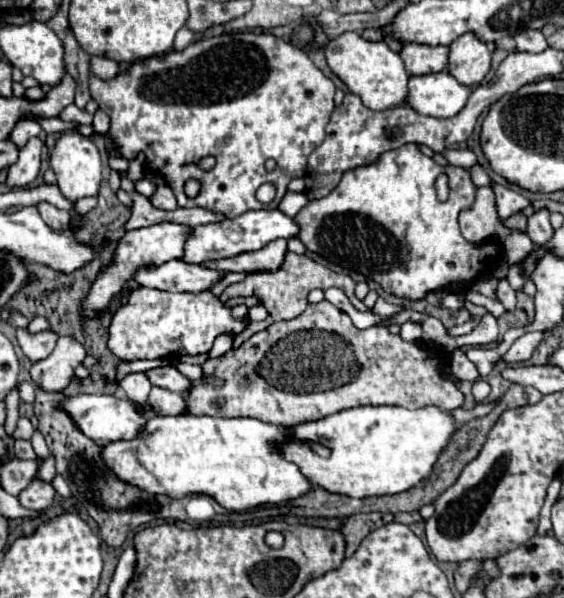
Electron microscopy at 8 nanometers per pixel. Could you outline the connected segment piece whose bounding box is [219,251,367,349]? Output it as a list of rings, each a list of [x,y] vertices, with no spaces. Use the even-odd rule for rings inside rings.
[[[291,251],[287,253],[283,265],[281,265],[275,273],[251,273],[251,275],[247,275],[245,281],[235,283],[235,285],[229,285],[229,287],[221,293],[221,297],[219,297],[221,301],[231,299],[231,297],[249,297],[249,295],[255,295],[255,297],[265,305],[265,309],[269,311],[269,317],[267,317],[267,319],[260,322],[251,322],[233,339],[232,349],[237,349],[243,341],[247,341],[251,335],[267,329],[271,323],[299,317],[299,315],[307,309],[307,305],[309,305],[309,301],[307,301],[309,291],[313,291],[313,289],[323,289],[323,291],[325,291],[325,289],[329,289],[329,287],[339,287],[341,291],[345,291],[345,295],[349,297],[349,301],[351,301],[359,311],[367,311],[367,307],[363,305],[363,301],[357,299],[357,295],[355,295],[355,281],[353,281],[349,275],[331,271],[329,267],[323,267],[323,265],[315,263],[311,257],[307,257],[307,255],[297,255],[297,253],[291,253]]]

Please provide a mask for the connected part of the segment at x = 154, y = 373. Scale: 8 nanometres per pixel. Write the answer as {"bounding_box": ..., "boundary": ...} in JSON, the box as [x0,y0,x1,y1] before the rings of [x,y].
{"bounding_box":[147,367,191,397],"boundary":[[[157,367],[157,369],[151,369],[151,371],[147,371],[147,377],[149,377],[149,381],[153,383],[153,385],[157,385],[157,387],[163,387],[163,389],[169,389],[169,391],[175,391],[175,393],[179,393],[179,395],[183,395],[183,397],[187,397],[187,393],[189,393],[189,389],[191,389],[191,381],[185,377],[185,375],[181,375],[175,367]]]}

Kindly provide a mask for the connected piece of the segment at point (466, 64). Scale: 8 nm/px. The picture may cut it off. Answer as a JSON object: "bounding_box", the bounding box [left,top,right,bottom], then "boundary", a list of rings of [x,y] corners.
{"bounding_box":[449,33,495,87],"boundary":[[[465,33],[449,45],[449,73],[463,85],[477,87],[491,69],[491,55],[495,47],[479,41],[475,33]]]}

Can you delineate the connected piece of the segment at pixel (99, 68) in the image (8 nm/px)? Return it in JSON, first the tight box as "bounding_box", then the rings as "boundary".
{"bounding_box":[91,57,119,79],"boundary":[[[93,57],[91,59],[91,73],[95,73],[101,79],[111,79],[119,71],[119,63],[103,57]]]}

